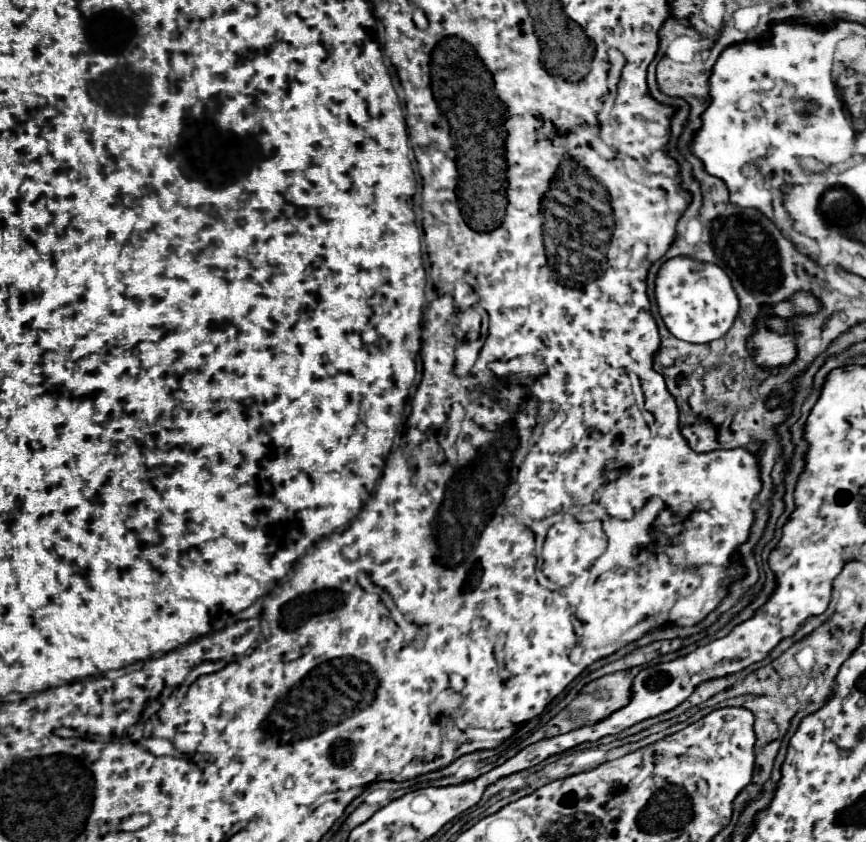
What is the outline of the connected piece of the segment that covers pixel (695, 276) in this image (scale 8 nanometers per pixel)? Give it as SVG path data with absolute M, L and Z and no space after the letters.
M686 255L664 261L656 273L654 293L658 311L668 331L688 343L710 343L726 335L738 313L738 297L730 285L730 277L718 265L702 263Z

